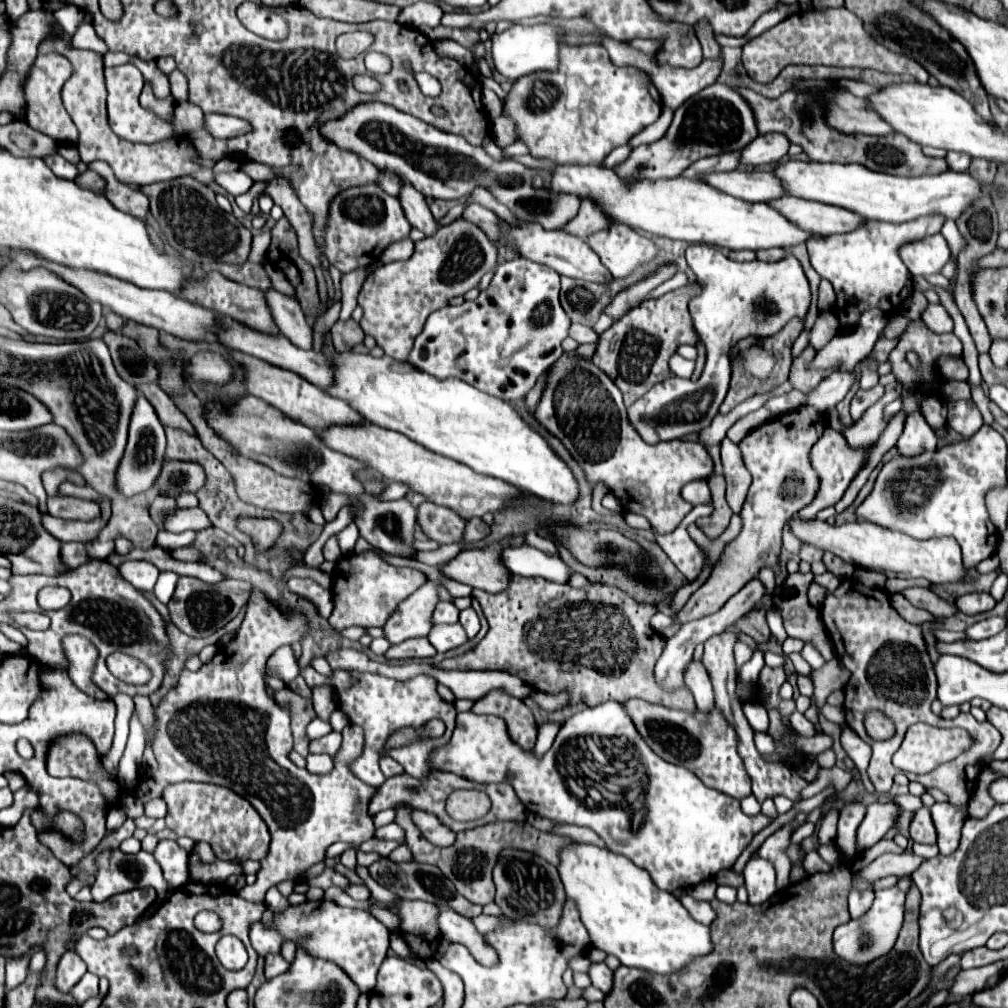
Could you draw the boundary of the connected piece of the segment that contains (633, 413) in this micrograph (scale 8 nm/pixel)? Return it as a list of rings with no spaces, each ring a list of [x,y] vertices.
[[[690,244],[686,262],[702,288],[700,294],[690,300],[690,314],[700,342],[706,346],[706,368],[698,382],[676,384],[674,388],[674,380],[664,380],[628,408],[632,424],[648,444],[676,440],[708,426],[718,414],[730,386],[732,346],[748,336],[770,338],[778,334],[792,318],[804,318],[810,306],[808,280],[792,254],[786,254],[778,262],[734,262],[714,246]]]

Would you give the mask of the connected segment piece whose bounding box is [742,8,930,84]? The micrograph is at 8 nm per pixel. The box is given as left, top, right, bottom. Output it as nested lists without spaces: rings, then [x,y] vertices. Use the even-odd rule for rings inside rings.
[[[812,8],[812,10],[800,10],[788,16],[778,26],[750,40],[744,46],[742,62],[750,78],[764,82],[764,84],[772,82],[780,74],[780,70],[790,64],[872,68],[878,72],[910,74],[920,84],[926,84],[930,78],[930,74],[918,62],[906,60],[906,56],[894,56],[892,52],[886,52],[886,48],[878,48],[878,44],[874,44],[874,40],[866,36],[862,22],[846,8],[830,8],[826,12],[818,12]]]

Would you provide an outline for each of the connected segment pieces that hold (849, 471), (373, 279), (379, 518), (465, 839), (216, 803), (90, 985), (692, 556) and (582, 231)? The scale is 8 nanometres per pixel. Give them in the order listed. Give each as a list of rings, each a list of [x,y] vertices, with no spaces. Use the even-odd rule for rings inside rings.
[[[824,426],[824,432],[820,434],[818,442],[814,444],[814,448],[810,452],[810,464],[820,478],[820,486],[818,486],[818,492],[816,492],[814,500],[806,508],[802,508],[794,518],[814,520],[820,510],[824,510],[828,506],[834,506],[842,498],[844,490],[848,488],[848,484],[852,482],[856,472],[862,468],[864,458],[866,458],[866,450],[852,450],[838,430],[834,430],[832,426]]]
[[[460,216],[454,222],[442,226],[434,236],[418,240],[416,250],[408,260],[382,264],[366,276],[362,290],[358,294],[358,306],[362,306],[362,310],[364,310],[360,326],[362,326],[364,334],[368,334],[376,340],[376,344],[386,352],[386,356],[404,362],[414,344],[414,338],[418,336],[418,332],[422,332],[426,318],[434,310],[448,306],[450,298],[462,296],[464,292],[474,288],[480,282],[480,278],[486,274],[486,270],[490,270],[494,264],[496,264],[494,244],[490,244],[486,234],[474,222]]]
[[[356,496],[356,502],[362,504],[360,512],[356,514],[354,522],[360,530],[360,536],[370,542],[374,548],[400,558],[414,558],[418,550],[414,548],[414,528],[416,528],[416,510],[410,506],[406,498],[396,502],[380,502],[376,498],[368,496]]]
[[[398,804],[394,806],[396,812],[396,824],[404,828],[406,832],[406,846],[412,850],[416,862],[424,862],[424,864],[434,864],[438,866],[458,888],[458,892],[480,906],[486,906],[488,902],[494,900],[494,882],[492,882],[492,868],[494,868],[494,860],[498,858],[498,852],[506,846],[514,846],[514,848],[522,848],[528,852],[534,852],[542,858],[546,858],[550,864],[558,866],[560,864],[560,852],[564,848],[568,848],[570,844],[576,844],[576,840],[572,838],[564,838],[558,834],[548,834],[548,832],[540,832],[536,828],[532,828],[528,822],[496,822],[496,824],[486,824],[486,826],[478,826],[474,830],[464,830],[458,832],[456,842],[448,848],[440,848],[430,844],[422,832],[418,830],[418,826],[412,820],[412,808],[406,804]]]
[[[182,782],[168,786],[164,790],[164,800],[168,804],[168,814],[164,818],[168,828],[172,828],[178,836],[208,842],[218,860],[244,862],[266,858],[270,848],[270,832],[266,822],[248,800],[244,800],[236,792],[230,792],[230,788]]]
[[[86,972],[80,982],[70,990],[70,994],[78,1000],[78,1004],[84,1004],[88,998],[96,996],[98,994],[98,976]]]
[[[698,504],[692,508],[692,512],[680,522],[680,526],[670,534],[658,534],[654,532],[656,542],[660,548],[668,554],[668,558],[674,562],[674,566],[686,576],[688,582],[698,580],[700,572],[708,566],[708,556],[704,550],[690,538],[688,526],[696,522],[702,516],[710,516],[714,512],[712,504]]]
[[[588,196],[588,198],[582,200],[578,216],[574,220],[570,220],[562,230],[576,236],[576,238],[588,240],[590,234],[602,232],[602,230],[606,230],[610,226],[614,226],[614,220],[596,204],[594,198]]]

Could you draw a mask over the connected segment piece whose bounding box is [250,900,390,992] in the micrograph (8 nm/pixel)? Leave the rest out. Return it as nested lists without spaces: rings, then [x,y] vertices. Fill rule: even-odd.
[[[328,900],[304,902],[290,906],[286,912],[276,914],[274,928],[264,928],[260,922],[250,926],[250,940],[260,956],[280,952],[282,940],[300,942],[310,954],[334,960],[358,984],[362,992],[370,992],[376,984],[376,974],[390,948],[390,930],[378,922],[370,912],[358,908],[344,908]]]

